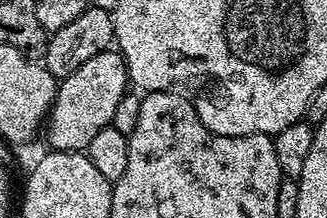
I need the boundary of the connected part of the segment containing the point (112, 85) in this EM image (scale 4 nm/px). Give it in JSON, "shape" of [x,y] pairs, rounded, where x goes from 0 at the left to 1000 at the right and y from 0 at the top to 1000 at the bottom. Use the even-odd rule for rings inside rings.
{"shape":[[[352,220],[312,234],[251,289],[239,326],[193,358],[171,394],[171,450],[159,477],[159,509],[141,560],[147,647],[171,693],[257,693],[266,688],[275,638],[312,601],[312,583],[339,573],[349,505],[373,436],[394,422],[391,312],[379,261]]]}

